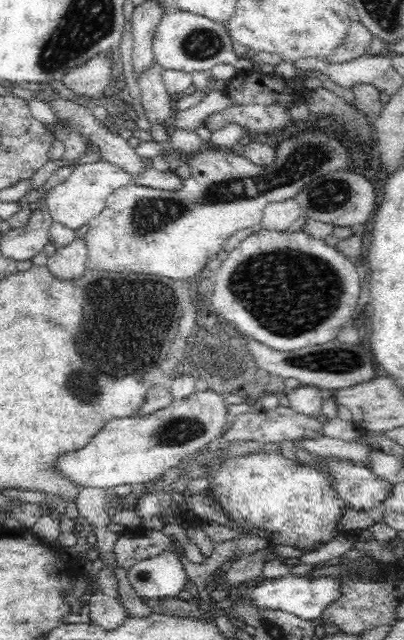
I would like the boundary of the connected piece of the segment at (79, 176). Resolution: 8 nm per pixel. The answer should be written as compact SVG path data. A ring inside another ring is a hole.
M96 159L95 162L88 164L78 164L64 183L56 185L49 191L43 206L48 207L48 213L53 221L69 229L78 230L102 213L107 197L116 189L131 184L132 179L132 176L118 168L117 165L103 159Z

